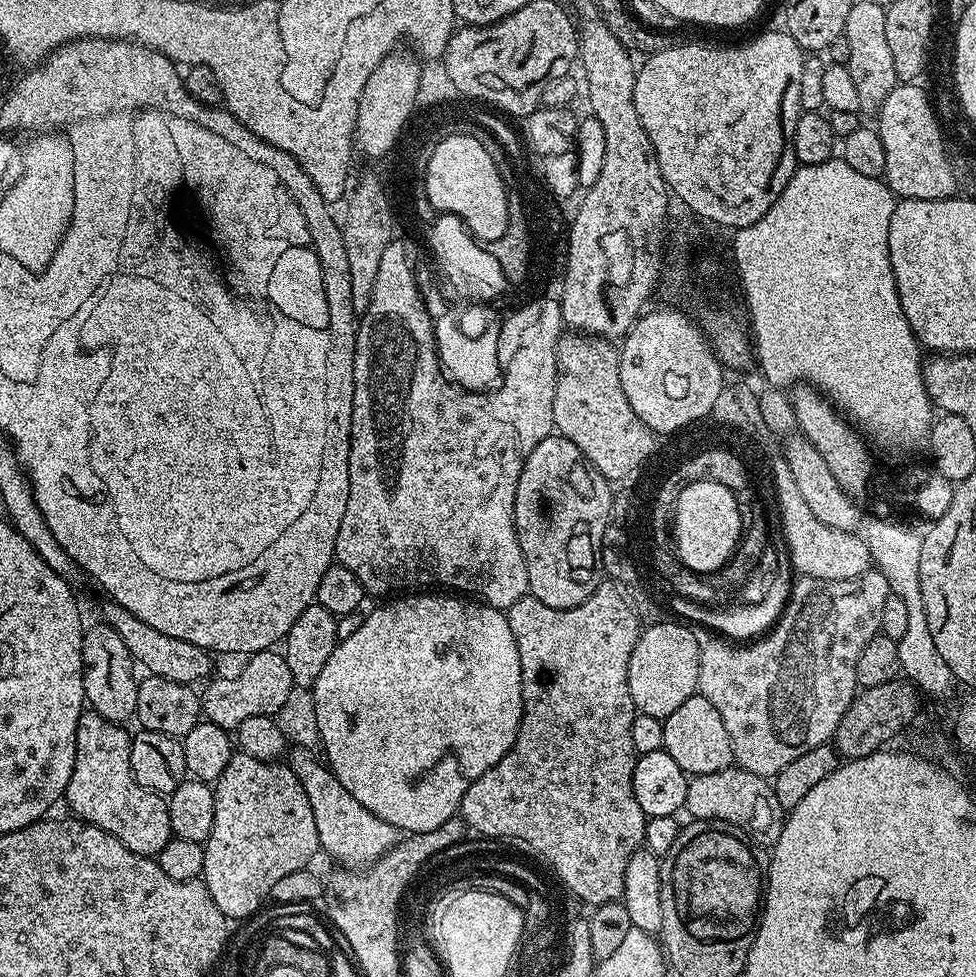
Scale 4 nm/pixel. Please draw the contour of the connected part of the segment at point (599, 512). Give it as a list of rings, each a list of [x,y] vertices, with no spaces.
[[[553,434],[534,446],[518,478],[512,517],[522,558],[526,558],[528,591],[535,600],[551,608],[573,608],[596,593],[602,583],[603,536],[612,519],[612,488],[610,481],[580,453],[578,446],[564,436]]]

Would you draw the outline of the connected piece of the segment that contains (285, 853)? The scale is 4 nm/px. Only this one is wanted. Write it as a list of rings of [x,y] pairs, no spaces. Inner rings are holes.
[[[237,751],[214,785],[214,826],[204,844],[204,885],[214,898],[214,906],[222,910],[229,921],[244,922],[265,907],[275,884],[286,874],[311,865],[312,855],[321,851],[318,826],[314,826],[314,810],[310,810],[310,798],[302,790],[302,782],[287,763],[259,760]]]

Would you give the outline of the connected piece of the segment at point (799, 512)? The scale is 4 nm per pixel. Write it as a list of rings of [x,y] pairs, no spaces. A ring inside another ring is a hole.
[[[782,466],[778,475],[779,479],[774,484],[775,501],[780,504],[780,524],[784,527],[784,540],[788,543],[787,559],[791,567],[801,577],[809,576],[815,580],[859,580],[866,575],[873,567],[867,543],[859,535],[834,530],[826,526],[826,522],[818,522],[810,506],[806,506],[798,486],[794,486],[788,467]]]

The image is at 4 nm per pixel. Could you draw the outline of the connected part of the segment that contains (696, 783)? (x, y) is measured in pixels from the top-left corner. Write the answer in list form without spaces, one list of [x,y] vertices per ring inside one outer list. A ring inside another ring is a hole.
[[[739,766],[723,768],[714,774],[691,777],[688,781],[684,808],[696,820],[717,820],[720,823],[717,825],[739,830],[757,845],[765,846],[778,842],[786,819],[786,809],[778,802],[775,787],[765,777],[750,774]]]

